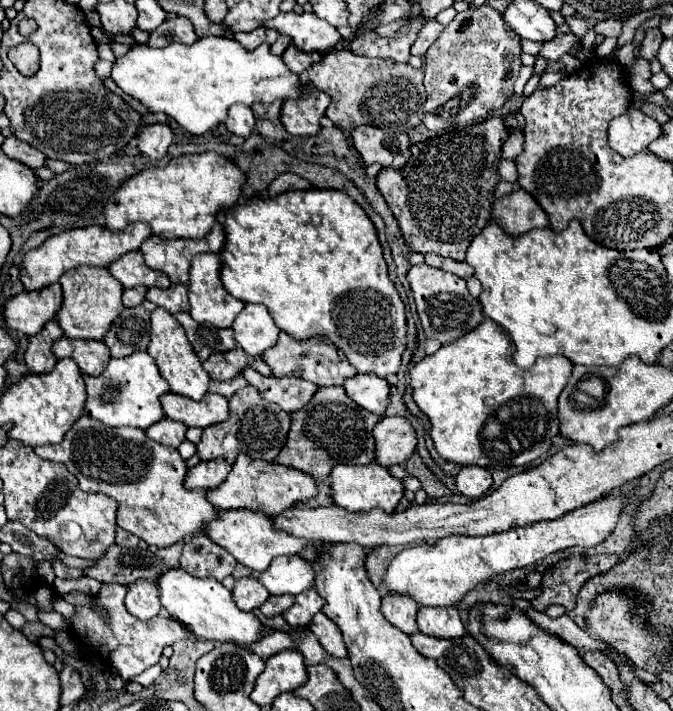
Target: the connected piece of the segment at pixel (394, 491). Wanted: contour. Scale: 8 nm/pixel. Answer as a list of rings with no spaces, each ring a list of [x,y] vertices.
[[[376,462],[366,464],[366,466],[348,466],[348,464],[338,464],[330,472],[330,488],[332,488],[332,502],[334,506],[340,506],[348,512],[370,512],[372,508],[382,508],[384,512],[394,512],[398,506],[402,494],[404,494],[404,484],[402,480],[396,480],[388,468],[380,468]]]

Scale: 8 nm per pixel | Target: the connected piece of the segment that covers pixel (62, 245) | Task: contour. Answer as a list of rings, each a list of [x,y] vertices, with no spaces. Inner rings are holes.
[[[144,222],[128,224],[122,232],[112,232],[102,226],[88,226],[88,228],[70,228],[62,234],[46,238],[38,248],[30,250],[22,258],[20,268],[20,280],[26,290],[40,290],[46,288],[52,282],[58,282],[58,276],[68,272],[76,266],[110,266],[114,260],[124,256],[130,250],[140,250],[142,240],[146,240],[152,234],[152,230]]]

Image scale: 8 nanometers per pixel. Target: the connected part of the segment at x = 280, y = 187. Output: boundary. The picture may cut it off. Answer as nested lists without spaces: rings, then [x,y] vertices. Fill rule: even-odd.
[[[280,174],[268,188],[268,194],[270,196],[276,196],[276,194],[282,194],[286,190],[298,190],[298,188],[310,188],[310,182],[296,174]]]

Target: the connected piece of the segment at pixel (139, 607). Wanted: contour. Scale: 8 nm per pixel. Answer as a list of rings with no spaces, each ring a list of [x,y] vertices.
[[[136,580],[128,586],[126,610],[140,618],[150,620],[160,612],[160,600],[156,600],[156,584],[150,580]]]

